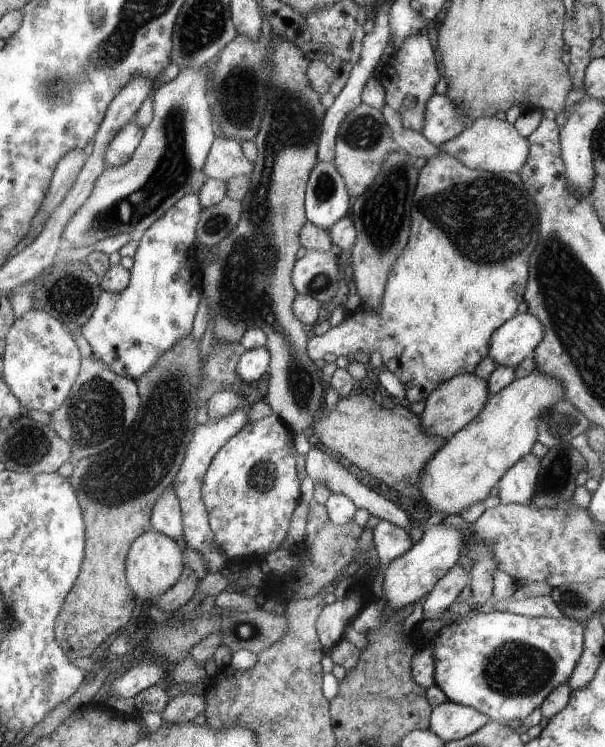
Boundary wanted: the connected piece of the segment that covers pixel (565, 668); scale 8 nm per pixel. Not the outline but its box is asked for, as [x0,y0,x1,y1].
[430,609,585,723]

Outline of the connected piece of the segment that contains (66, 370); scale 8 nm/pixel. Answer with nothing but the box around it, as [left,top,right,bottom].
[1,310,83,414]

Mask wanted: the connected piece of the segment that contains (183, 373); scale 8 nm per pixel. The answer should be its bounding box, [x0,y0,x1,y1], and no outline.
[58,334,256,661]

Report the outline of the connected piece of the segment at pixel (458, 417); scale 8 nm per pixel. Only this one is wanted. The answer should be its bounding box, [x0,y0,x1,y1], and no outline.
[420,373,489,440]

